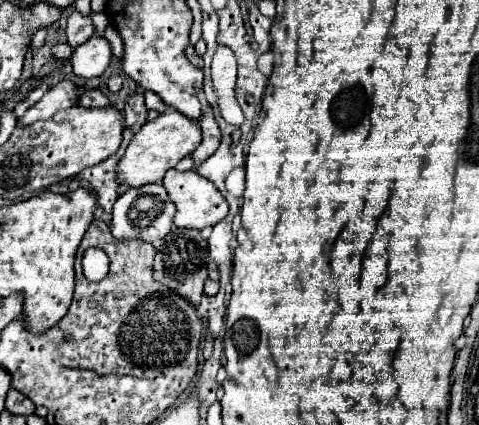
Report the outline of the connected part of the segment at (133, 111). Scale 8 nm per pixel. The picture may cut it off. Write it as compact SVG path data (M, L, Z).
M141 89L133 91L127 97L123 115L125 115L127 127L137 127L137 125L143 125L147 121L147 107L145 107L145 97L143 97L143 91Z

